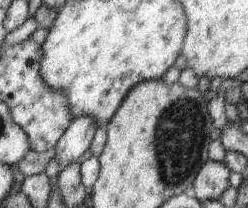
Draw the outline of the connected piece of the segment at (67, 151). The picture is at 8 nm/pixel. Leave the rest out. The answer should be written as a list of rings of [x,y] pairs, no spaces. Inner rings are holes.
[[[90,115],[73,117],[54,150],[55,159],[62,169],[81,161],[81,155],[90,148],[97,128],[98,123]]]

